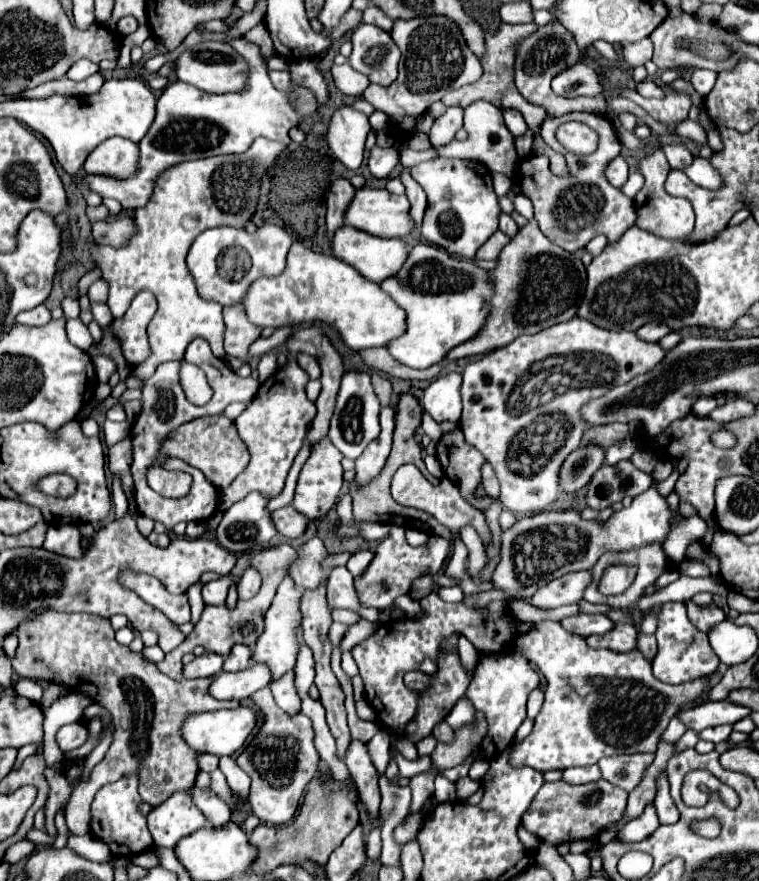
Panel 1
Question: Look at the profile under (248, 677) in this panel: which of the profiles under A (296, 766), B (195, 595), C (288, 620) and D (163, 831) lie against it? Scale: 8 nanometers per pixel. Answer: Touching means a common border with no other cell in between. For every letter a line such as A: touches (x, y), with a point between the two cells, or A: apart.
A: touches (258, 690)
B: apart
C: touches (266, 665)
D: apart

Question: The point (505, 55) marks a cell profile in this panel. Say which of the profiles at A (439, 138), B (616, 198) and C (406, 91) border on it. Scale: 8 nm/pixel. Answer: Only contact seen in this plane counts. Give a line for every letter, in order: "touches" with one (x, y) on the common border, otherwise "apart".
A: touches (455, 105)
B: touches (542, 136)
C: touches (467, 83)

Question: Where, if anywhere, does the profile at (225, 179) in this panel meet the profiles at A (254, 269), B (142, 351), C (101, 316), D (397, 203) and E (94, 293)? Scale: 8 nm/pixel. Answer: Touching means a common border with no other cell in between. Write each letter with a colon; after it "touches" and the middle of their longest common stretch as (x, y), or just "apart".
A: touches (188, 268)
B: touches (147, 325)
C: touches (110, 310)
D: apart
E: touches (108, 288)

